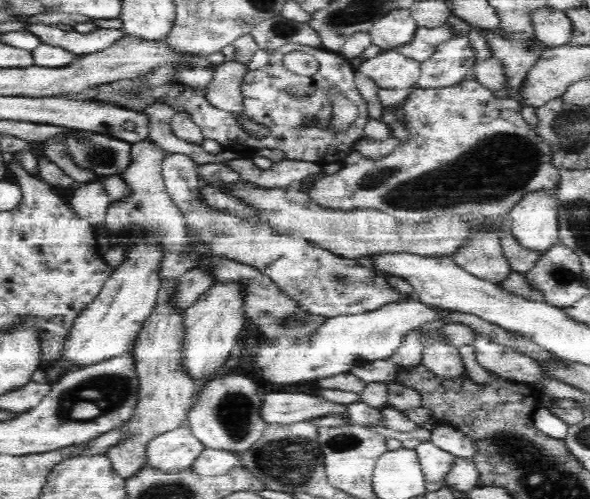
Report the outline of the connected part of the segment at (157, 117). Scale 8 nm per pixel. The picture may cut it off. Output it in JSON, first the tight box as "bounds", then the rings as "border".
{"bounds":[145,103,225,166],"border":[[[156,103],[145,110],[148,119],[148,138],[162,150],[176,154],[188,155],[198,166],[201,164],[218,164],[224,161],[225,155],[211,155],[202,149],[201,145],[194,145],[180,141],[172,135],[170,126],[174,118],[174,110],[162,103]]]}

